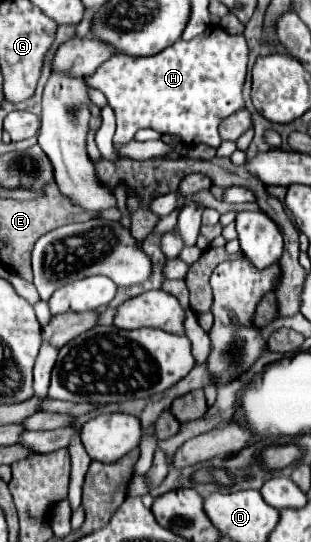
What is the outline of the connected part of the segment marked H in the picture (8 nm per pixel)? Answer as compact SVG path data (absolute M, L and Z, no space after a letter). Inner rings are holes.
M208 25L208 29L190 39L190 41L176 41L174 45L166 47L158 55L152 57L130 57L116 53L104 65L100 65L92 75L86 77L86 83L92 89L98 89L108 99L108 105L112 107L116 115L116 133L114 133L114 145L126 145L134 139L136 131L140 129L154 129L158 133L170 133L180 135L184 145L220 145L218 125L222 119L232 115L234 111L244 109L242 99L242 85L246 79L246 67L248 67L248 45L244 35L230 35L218 25Z

